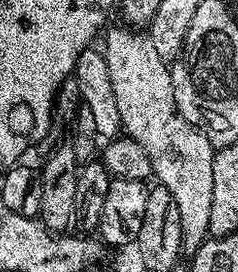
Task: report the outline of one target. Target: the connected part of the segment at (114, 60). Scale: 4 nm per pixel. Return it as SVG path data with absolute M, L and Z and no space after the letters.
M132 27L123 28L109 28L103 34L105 37L104 45L102 44L104 58L110 67L110 83L114 86L114 99L118 99L120 123L123 132L132 137L134 143L142 146L146 155L150 155L155 180L164 185L174 197L174 203L177 204L177 211L181 219L183 252L191 255L208 237L210 199L213 198L214 192L214 159L217 150L214 148L212 140L199 129L195 129L178 111L178 107L174 103L172 70L169 62L164 61L162 55L158 55L158 51L154 48L154 43L149 39L147 32L137 31Z

